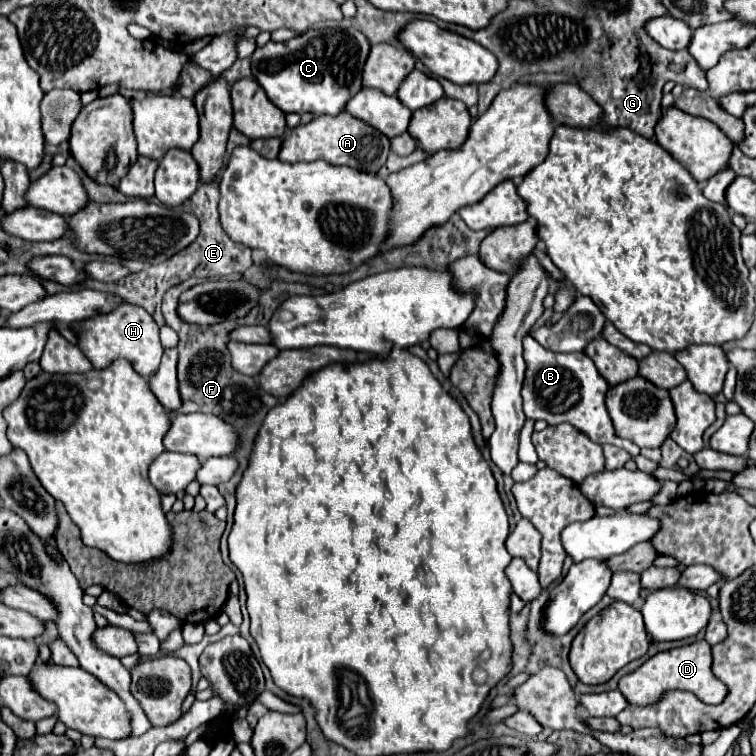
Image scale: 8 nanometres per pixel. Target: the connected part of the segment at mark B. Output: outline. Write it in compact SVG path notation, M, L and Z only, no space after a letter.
M530 334L524 338L524 360L526 360L526 378L522 388L524 398L524 414L526 418L546 420L548 424L570 422L578 430L586 432L596 444L614 444L624 448L632 458L640 454L640 448L628 440L616 436L612 428L612 420L604 406L604 396L608 390L608 382L600 376L594 362L584 352L552 352L538 344Z

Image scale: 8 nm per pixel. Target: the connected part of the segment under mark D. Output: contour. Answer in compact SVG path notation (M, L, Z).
M700 640L700 642L680 646L668 652L658 652L648 662L644 662L638 670L622 676L618 682L618 690L624 694L624 698L630 704L636 704L636 706L658 704L662 696L672 690L694 692L706 704L720 704L726 696L726 688L720 680L716 680L716 676L710 670L710 664L712 664L710 644L706 640Z

